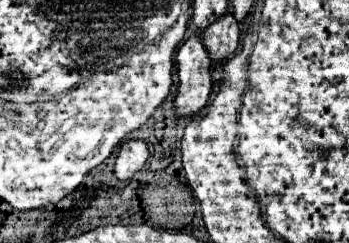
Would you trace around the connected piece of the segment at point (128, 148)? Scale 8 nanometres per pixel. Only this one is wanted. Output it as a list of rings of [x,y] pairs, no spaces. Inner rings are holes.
[[[127,141],[121,145],[115,161],[115,177],[119,181],[131,181],[137,171],[145,165],[149,157],[145,141]]]

